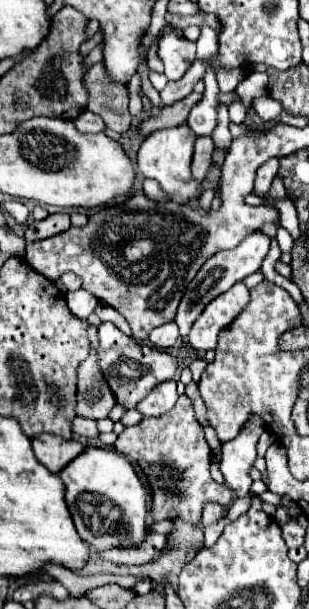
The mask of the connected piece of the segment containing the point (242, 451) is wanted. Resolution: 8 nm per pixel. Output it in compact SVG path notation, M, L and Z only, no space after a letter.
M251 417L247 419L247 425L243 425L243 429L233 441L223 443L219 469L221 475L225 477L225 485L237 491L237 497L245 497L251 489L253 479L249 477L249 469L253 467L253 461L257 457L255 447L263 431L265 431L263 421L259 421L259 417Z

